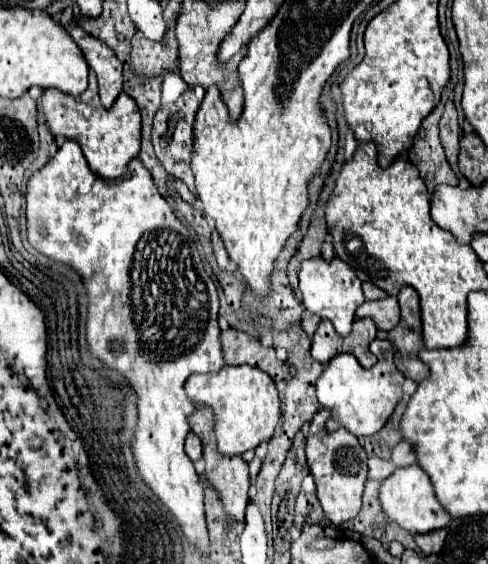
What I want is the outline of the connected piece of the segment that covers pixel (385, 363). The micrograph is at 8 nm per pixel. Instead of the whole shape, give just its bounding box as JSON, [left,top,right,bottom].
[316,338,404,436]

